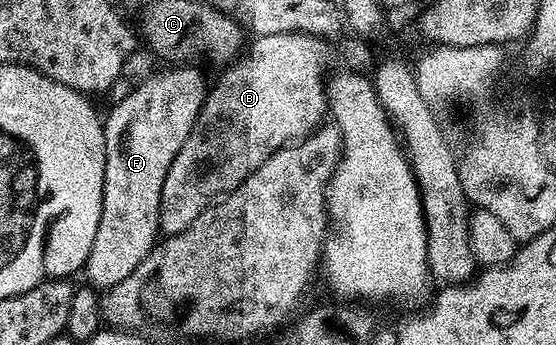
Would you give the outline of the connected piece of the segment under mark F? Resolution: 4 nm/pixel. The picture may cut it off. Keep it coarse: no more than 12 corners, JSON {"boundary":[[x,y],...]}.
{"boundary":[[170,64],[104,114],[95,289],[160,234],[164,179],[206,99]]}

